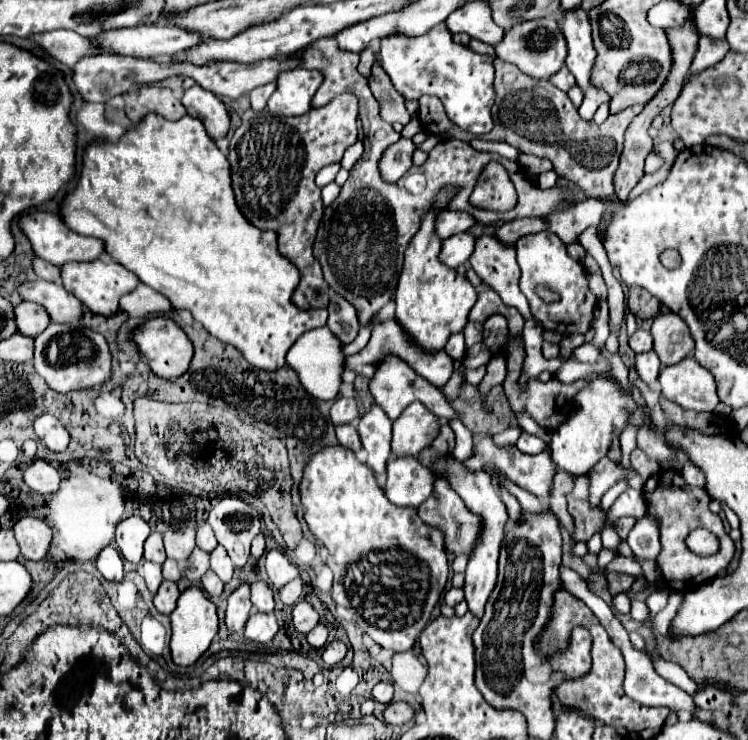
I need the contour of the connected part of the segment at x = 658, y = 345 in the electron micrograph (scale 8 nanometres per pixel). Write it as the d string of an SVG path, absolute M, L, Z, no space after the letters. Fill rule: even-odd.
M660 313L652 323L654 351L660 357L662 365L674 365L686 359L694 351L694 339L686 323L674 313Z

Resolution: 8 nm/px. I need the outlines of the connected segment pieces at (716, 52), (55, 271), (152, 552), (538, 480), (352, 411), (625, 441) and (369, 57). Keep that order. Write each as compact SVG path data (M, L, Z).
M706 35L700 37L700 45L698 45L698 51L694 55L690 73L698 73L698 71L704 71L706 67L712 67L728 51L730 51L730 45L726 43L726 37L724 39L714 39L714 37L706 37Z
M36 257L34 259L34 271L38 275L38 279L44 279L44 281L54 281L54 283L60 283L62 277L60 277L60 267Z
M152 533L146 543L144 543L144 559L146 561L154 561L154 563L164 563L166 553L162 547L162 535L160 533Z
M475 436L475 447L472 457L465 460L463 464L472 470L482 470L485 464L496 465L498 471L512 483L516 483L518 487L534 493L536 497L548 497L550 489L552 489L552 477L556 473L556 467L550 459L550 453L544 451L540 455L526 455L522 453L518 447L494 447L491 436Z
M338 397L330 409L330 417L332 417L334 425L346 425L346 423L352 423L354 419L358 419L356 399Z
M628 425L622 435L620 435L620 445L622 445L622 463L620 467L630 469L630 453L636 449L636 427Z
M368 47L368 49L364 49L364 51L360 53L360 65L358 65L358 71L360 71L364 77L370 77L374 63L376 63L376 55L374 55L374 51Z

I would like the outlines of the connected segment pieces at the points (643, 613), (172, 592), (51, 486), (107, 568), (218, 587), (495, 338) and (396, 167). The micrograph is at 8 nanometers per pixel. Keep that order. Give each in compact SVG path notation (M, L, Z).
M632 599L632 609L630 609L630 617L636 619L636 621L642 621L648 617L648 607L644 601L638 601L638 599Z
M162 581L162 587L158 589L158 593L154 595L154 605L160 613L170 615L176 609L176 601L180 597L180 591L176 587L176 583L170 581Z
M38 459L24 471L24 481L36 493L54 493L60 485L60 473L50 461Z
M114 547L102 549L102 553L98 555L98 561L96 561L96 567L110 581L120 581L124 577L124 563L122 563L118 549L114 549Z
M206 571L202 577L202 589L210 595L210 597L218 597L224 589L224 583L218 579L218 575L214 575L214 571Z
M492 315L484 323L484 343L492 355L500 355L508 339L508 321L504 315Z
M402 137L400 141L392 143L382 155L382 163L380 163L382 179L386 183L396 183L412 167L412 153L414 153L412 139Z

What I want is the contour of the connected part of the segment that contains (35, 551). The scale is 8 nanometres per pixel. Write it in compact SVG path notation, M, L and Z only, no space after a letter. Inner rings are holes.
M22 517L14 525L14 533L20 545L20 553L30 561L40 561L46 557L52 543L52 529L46 521L34 517Z

